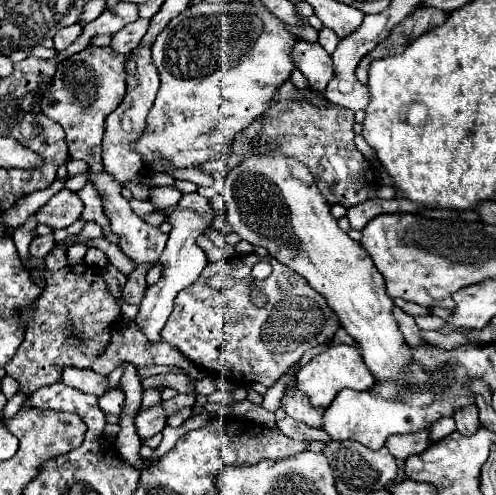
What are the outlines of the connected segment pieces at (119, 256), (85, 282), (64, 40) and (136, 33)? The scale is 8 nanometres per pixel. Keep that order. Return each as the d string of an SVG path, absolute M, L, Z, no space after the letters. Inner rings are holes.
M70 235L65 240L56 243L55 247L65 244L67 239L70 240L71 244L83 243L89 247L100 249L108 256L109 263L126 276L135 269L134 262L122 252L119 245L110 243L104 237L88 239L86 241L76 241L75 236Z
M80 263L62 267L56 273L44 273L46 287L34 305L22 309L18 319L24 323L24 341L16 357L6 365L6 373L20 383L20 393L30 397L44 385L60 383L64 367L92 367L106 351L112 327L122 319L118 301L110 295L110 287L98 267Z
M80 23L68 25L68 27L60 29L60 31L54 35L54 49L56 49L56 51L64 51L64 49L70 47L80 35L82 35L82 25L80 25Z
M136 19L134 23L126 25L118 33L114 33L110 47L120 55L128 55L142 41L148 31L148 25L150 25L150 19Z

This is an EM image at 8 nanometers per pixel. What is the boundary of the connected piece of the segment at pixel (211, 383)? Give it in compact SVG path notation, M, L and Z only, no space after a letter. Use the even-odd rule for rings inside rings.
M204 377L204 379L194 381L194 387L196 387L196 393L202 393L202 395L212 395L214 391L218 391L216 379L212 379L212 377Z

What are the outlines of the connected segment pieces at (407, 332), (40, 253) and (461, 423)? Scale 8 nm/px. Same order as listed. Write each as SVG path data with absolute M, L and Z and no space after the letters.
M394 307L394 317L396 317L396 321L398 321L398 325L400 325L400 331L404 333L404 339L406 339L406 343L408 343L410 347L428 345L428 343L420 337L420 327L416 325L414 317L406 315L400 307Z
M36 235L30 243L30 255L38 257L38 259L44 259L52 251L52 247L54 247L54 237L52 235L44 235L44 237Z
M474 403L456 409L452 417L454 417L454 421L456 421L458 433L462 433L462 435L472 435L472 433L476 433L476 429L478 429L478 409L476 409Z

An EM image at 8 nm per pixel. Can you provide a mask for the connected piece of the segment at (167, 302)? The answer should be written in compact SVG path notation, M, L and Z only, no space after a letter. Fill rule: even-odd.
M178 209L174 213L168 215L168 221L172 225L172 231L168 235L168 243L166 249L160 257L160 263L164 267L162 277L158 283L154 283L152 287L148 287L142 303L140 303L140 313L136 319L136 325L142 329L142 333L150 339L150 341L160 341L160 331L166 325L170 313L172 313L172 301L176 297L176 293L184 287L190 287L202 273L202 269L206 267L208 259L204 255L204 251L198 247L196 239L204 233L206 227L212 225L214 215L206 215L206 213L198 213L194 209Z

